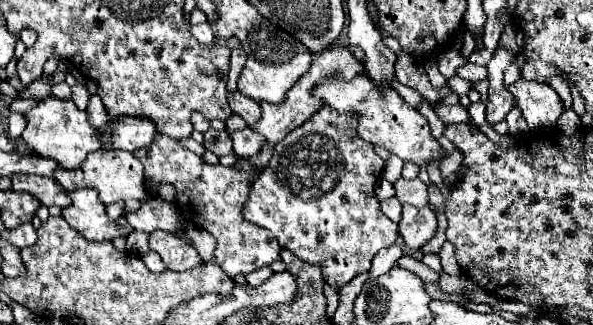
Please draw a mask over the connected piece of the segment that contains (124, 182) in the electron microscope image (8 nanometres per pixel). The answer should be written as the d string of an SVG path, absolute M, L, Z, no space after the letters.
M101 149L95 153L89 153L89 157L83 161L83 165L79 169L57 169L55 171L55 179L59 181L59 185L67 191L75 191L81 187L91 187L99 191L99 197L105 205L111 205L119 199L139 199L145 201L145 175L143 175L143 165L141 161L137 161L133 157L133 153L129 151L111 151L111 149Z

